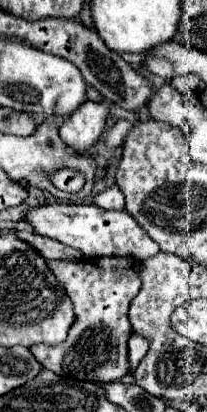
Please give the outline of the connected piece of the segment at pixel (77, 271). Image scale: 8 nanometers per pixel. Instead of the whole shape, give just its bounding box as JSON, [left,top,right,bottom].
[29,257,141,383]

